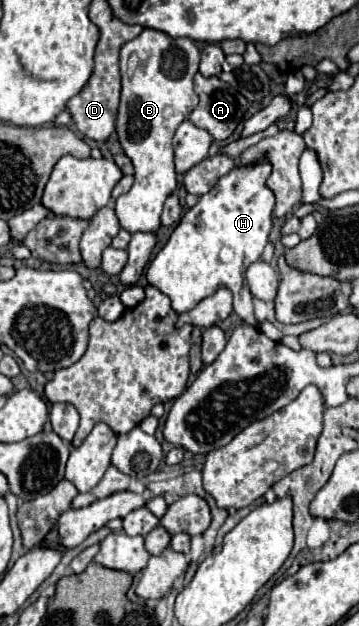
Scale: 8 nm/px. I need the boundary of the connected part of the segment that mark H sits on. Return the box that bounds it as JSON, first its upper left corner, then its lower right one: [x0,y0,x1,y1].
[147,162,275,326]

